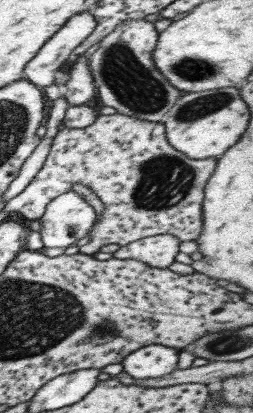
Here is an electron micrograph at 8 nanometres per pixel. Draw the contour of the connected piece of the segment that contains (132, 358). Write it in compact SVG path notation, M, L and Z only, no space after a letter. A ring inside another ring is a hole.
M150 344L124 356L121 366L131 378L153 380L177 369L178 352L178 349Z

